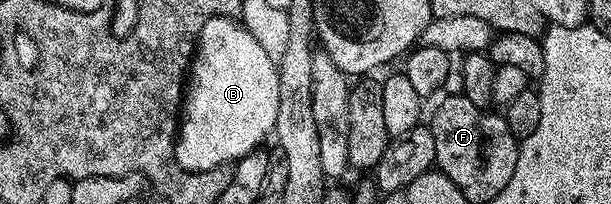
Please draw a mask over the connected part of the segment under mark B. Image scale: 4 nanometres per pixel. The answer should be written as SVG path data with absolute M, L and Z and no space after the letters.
M230 17L210 19L198 37L197 51L188 71L188 86L184 91L184 102L180 107L180 122L176 127L174 162L186 171L207 171L221 167L255 150L258 131L254 128L257 115L271 114L278 101L278 72L275 64L256 45L256 37L248 33L241 22Z

